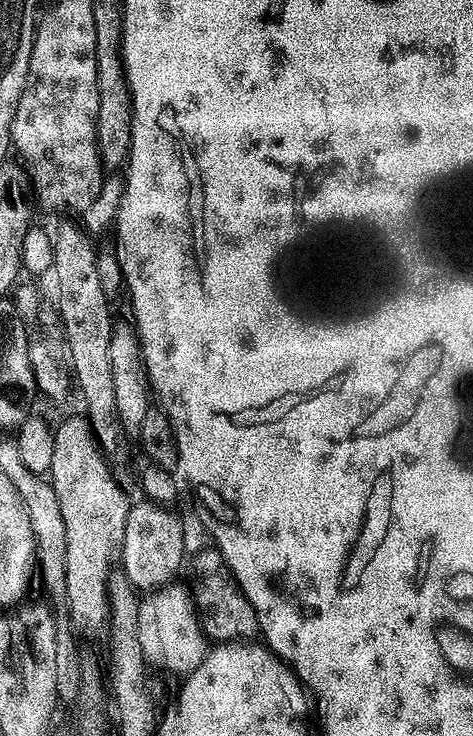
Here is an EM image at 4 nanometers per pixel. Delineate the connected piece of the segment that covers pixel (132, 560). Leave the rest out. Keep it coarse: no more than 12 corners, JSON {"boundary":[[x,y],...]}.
{"boundary":[[133,503],[118,560],[137,590],[185,563],[184,524],[171,507]]}

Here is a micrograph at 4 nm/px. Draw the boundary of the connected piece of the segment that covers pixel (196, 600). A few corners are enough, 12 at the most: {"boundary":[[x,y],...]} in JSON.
{"boundary":[[214,546],[191,553],[192,603],[212,642],[260,632]]}

